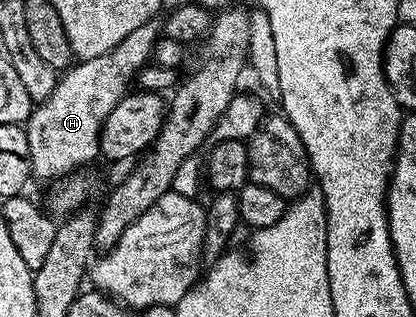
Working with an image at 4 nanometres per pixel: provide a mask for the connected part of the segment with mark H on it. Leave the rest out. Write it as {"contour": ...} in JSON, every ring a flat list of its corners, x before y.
{"contour":[[152,19,133,27,121,43,101,55,76,62,61,76,49,99,40,102,25,122,32,176,58,180,78,170,83,163,98,158,99,135,103,121,113,107,126,97,138,73,152,60,161,25]]}

